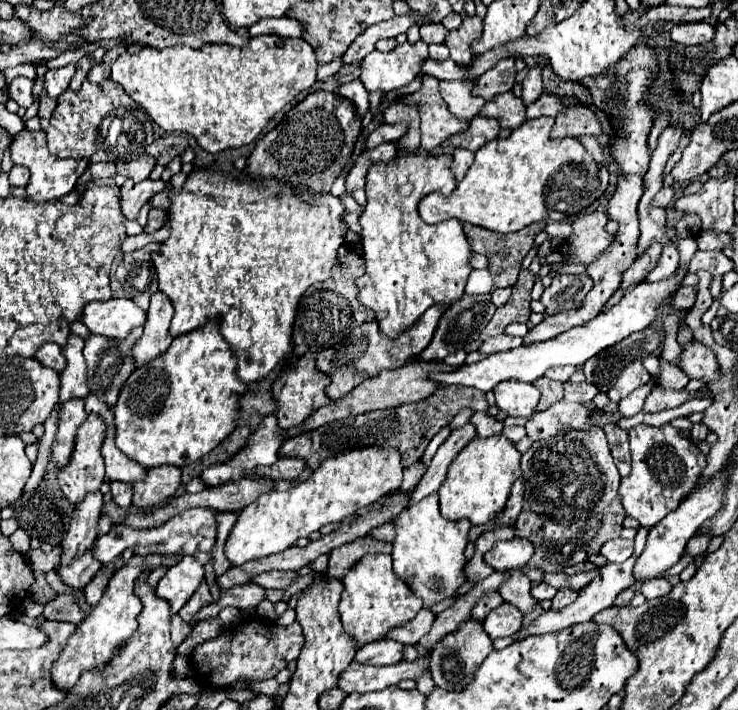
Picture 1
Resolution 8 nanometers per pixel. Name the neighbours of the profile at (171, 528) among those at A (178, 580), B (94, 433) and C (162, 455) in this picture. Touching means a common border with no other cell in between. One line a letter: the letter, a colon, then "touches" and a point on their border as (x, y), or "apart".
A: touches (197, 552)
B: apart
C: apart

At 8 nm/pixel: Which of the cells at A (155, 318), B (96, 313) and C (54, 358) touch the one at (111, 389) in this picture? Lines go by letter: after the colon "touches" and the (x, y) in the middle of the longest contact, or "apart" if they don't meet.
A: touches (134, 345)
B: touches (117, 337)
C: apart

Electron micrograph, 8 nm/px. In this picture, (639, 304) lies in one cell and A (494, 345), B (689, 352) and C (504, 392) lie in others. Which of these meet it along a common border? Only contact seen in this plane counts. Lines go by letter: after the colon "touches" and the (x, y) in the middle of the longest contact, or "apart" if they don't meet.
A: touches (505, 350)
B: apart
C: touches (513, 379)

